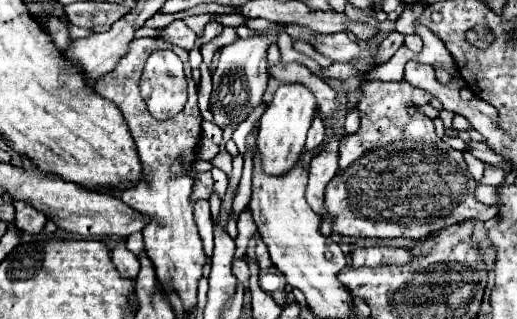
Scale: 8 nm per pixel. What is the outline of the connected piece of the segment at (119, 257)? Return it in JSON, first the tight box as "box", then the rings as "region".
{"box":[112,242,140,280],"region":[[[120,242],[114,250],[112,250],[112,262],[116,264],[118,272],[122,278],[130,278],[136,280],[138,270],[140,270],[140,262],[138,258],[126,250],[126,242]]]}

